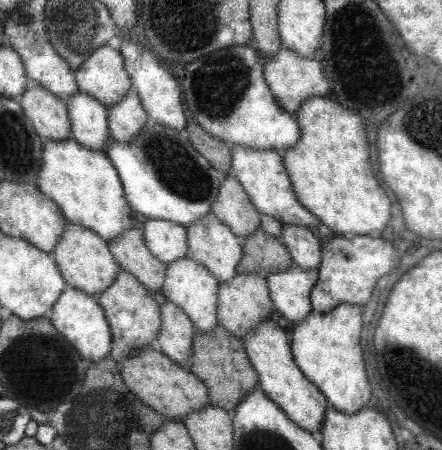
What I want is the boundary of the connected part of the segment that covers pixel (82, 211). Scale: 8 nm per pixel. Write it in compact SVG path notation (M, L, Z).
M71 137L61 141L45 142L43 139L43 149L43 164L35 178L35 185L49 200L60 205L67 222L96 232L106 242L120 238L131 229L124 186L116 167L104 152L84 148Z

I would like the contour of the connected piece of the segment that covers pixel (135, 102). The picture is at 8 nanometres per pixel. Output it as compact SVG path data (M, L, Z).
M129 90L125 98L109 105L109 128L112 130L113 141L128 142L137 134L141 134L148 116L140 103L140 97Z

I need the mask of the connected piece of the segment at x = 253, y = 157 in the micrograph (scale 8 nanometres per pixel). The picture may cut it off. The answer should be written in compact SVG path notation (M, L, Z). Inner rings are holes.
M229 146L229 149L232 152L232 175L240 181L257 212L271 216L281 224L294 224L307 228L321 226L317 218L297 200L288 170L284 166L284 158L280 153L245 146Z

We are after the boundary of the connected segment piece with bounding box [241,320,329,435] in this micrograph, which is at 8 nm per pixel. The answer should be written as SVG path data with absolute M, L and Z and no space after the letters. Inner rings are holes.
M274 320L257 323L257 327L253 327L253 331L249 331L241 340L248 360L252 362L252 368L259 376L258 387L287 414L289 420L300 425L305 431L321 434L325 411L329 407L328 400L320 389L300 372L283 329Z

